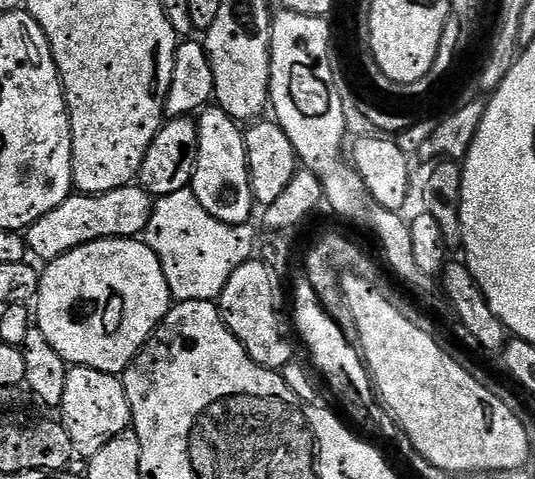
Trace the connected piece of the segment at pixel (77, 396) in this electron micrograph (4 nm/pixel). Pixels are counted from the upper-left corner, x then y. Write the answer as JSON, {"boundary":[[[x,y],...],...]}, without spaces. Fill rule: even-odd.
{"boundary":[[[70,368],[68,382],[64,386],[64,398],[60,409],[60,422],[66,427],[71,449],[83,458],[89,458],[103,446],[108,446],[116,434],[131,427],[130,407],[126,391],[117,375],[91,368]]]}

